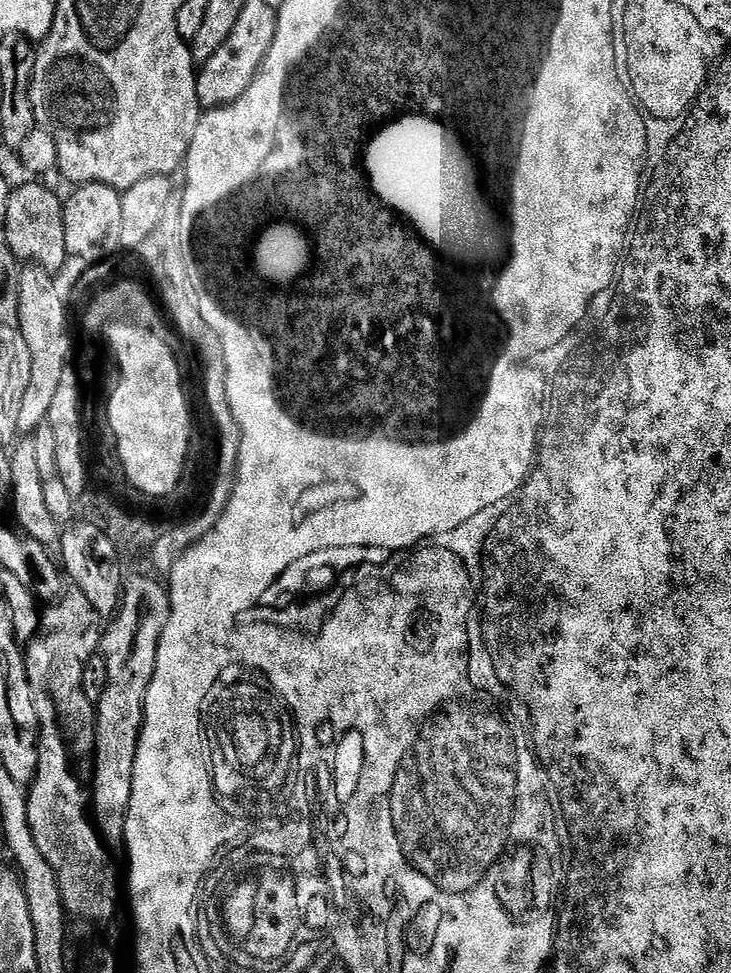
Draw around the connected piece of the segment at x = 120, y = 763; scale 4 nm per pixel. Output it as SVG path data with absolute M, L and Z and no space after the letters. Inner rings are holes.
M136 576L124 585L120 611L111 617L109 626L102 636L102 655L106 662L106 670L110 670L110 682L106 685L106 694L102 694L96 709L96 750L90 787L92 789L92 819L100 831L100 839L109 849L123 849L127 834L128 807L130 794L134 790L134 762L138 754L140 731L144 729L144 703L146 694L152 685L158 662L158 646L162 634L166 630L166 622L170 618L170 602L168 588L148 576Z

